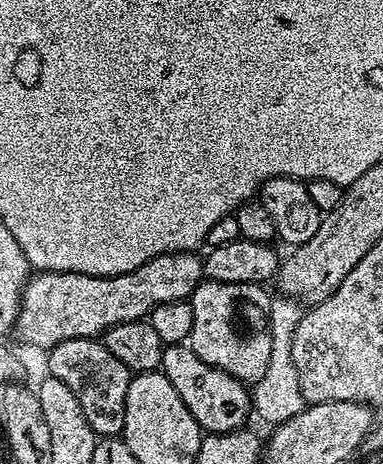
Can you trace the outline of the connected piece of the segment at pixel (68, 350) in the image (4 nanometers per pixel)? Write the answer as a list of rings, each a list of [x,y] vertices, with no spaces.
[[[99,338],[71,339],[54,345],[47,352],[47,374],[53,379],[62,381],[62,385],[70,385],[74,397],[78,397],[78,405],[82,405],[82,413],[86,413],[86,421],[100,437],[120,437],[126,425],[126,389],[130,389],[133,372],[110,353],[110,349]]]

